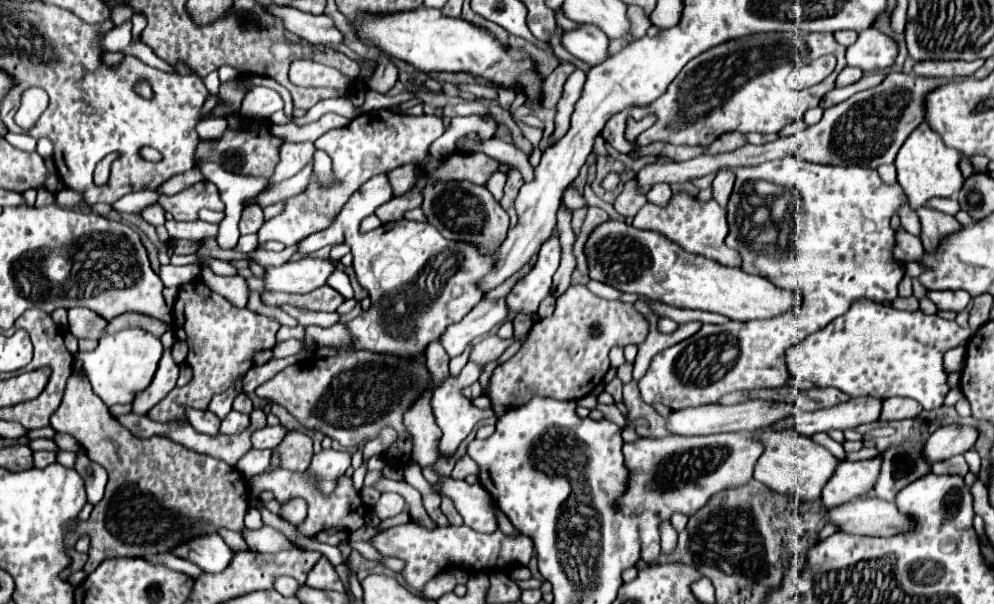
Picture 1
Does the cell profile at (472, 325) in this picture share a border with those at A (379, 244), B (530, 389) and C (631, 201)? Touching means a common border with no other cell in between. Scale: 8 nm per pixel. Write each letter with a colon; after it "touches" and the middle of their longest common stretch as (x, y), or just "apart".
A: touches (460, 320)
B: apart
C: apart

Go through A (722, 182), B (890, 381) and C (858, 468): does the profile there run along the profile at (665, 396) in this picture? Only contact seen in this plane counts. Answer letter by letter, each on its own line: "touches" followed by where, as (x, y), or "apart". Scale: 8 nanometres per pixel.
A: touches (730, 194)
B: touches (826, 325)
C: apart

